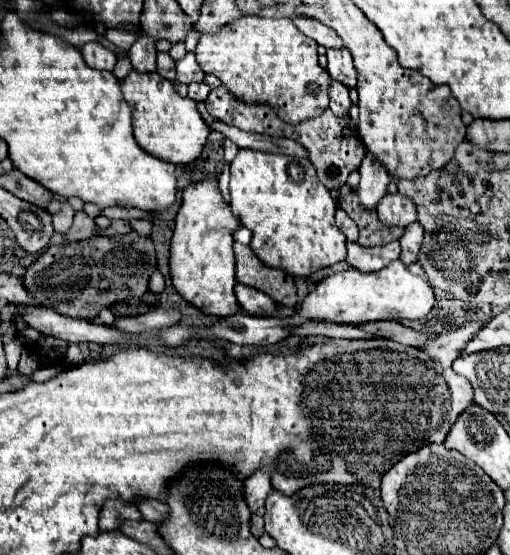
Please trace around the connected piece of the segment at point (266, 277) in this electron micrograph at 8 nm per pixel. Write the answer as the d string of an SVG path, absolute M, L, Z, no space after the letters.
M235 243L233 249L237 257L235 269L239 283L267 293L277 305L285 305L285 307L297 305L297 291L291 275L261 263L249 245Z

